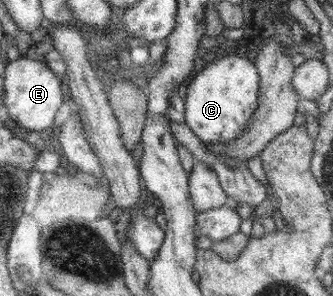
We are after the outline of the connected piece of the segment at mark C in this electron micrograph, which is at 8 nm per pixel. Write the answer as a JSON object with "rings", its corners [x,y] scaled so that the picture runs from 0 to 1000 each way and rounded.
{"rings":[[[733,189],[667,193],[595,230],[562,291],[556,389],[562,422],[601,473],[682,486],[736,439],[754,385],[772,372],[769,311],[781,311],[781,253],[769,240]]]}

